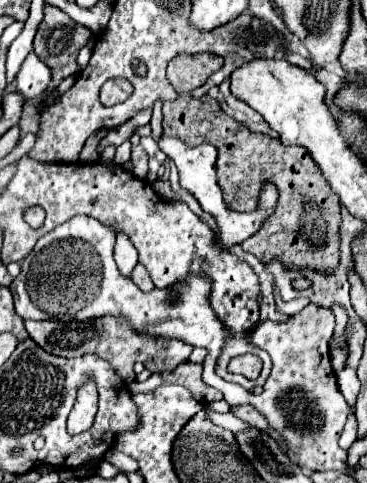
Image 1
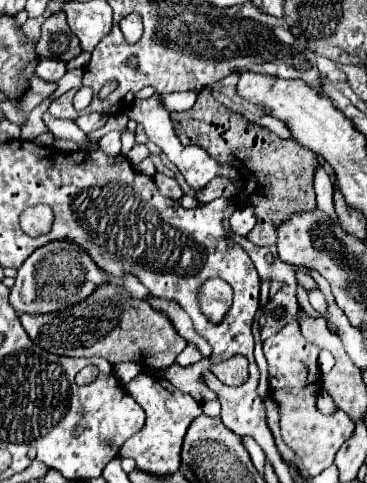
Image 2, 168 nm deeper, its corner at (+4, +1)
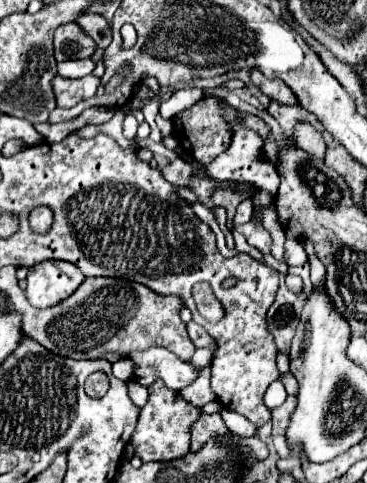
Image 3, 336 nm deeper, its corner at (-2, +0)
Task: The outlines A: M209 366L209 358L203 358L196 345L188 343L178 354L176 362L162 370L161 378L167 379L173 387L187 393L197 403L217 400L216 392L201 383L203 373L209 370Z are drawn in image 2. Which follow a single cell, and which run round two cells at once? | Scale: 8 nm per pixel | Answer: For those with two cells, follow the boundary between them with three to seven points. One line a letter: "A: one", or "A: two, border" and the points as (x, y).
A: two, border (202, 357), (200, 360), (186, 365), (176, 362)

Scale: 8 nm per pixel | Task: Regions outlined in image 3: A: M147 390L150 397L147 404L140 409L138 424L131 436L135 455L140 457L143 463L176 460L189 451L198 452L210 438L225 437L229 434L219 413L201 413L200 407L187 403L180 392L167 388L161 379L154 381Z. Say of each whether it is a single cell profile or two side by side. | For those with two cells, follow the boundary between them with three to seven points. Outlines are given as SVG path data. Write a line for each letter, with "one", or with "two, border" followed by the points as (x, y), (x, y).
A: two, border (201, 413), (189, 425), (190, 450)

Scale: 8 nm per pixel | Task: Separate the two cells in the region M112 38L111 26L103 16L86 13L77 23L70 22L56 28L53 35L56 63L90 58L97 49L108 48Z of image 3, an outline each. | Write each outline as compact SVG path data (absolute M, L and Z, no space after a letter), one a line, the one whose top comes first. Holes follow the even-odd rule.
M89 12L86 15L82 15L77 24L91 36L96 43L97 49L105 50L110 46L113 40L112 30L103 16Z
M74 22L56 28L53 35L53 54L56 63L90 58L97 46L91 36Z

